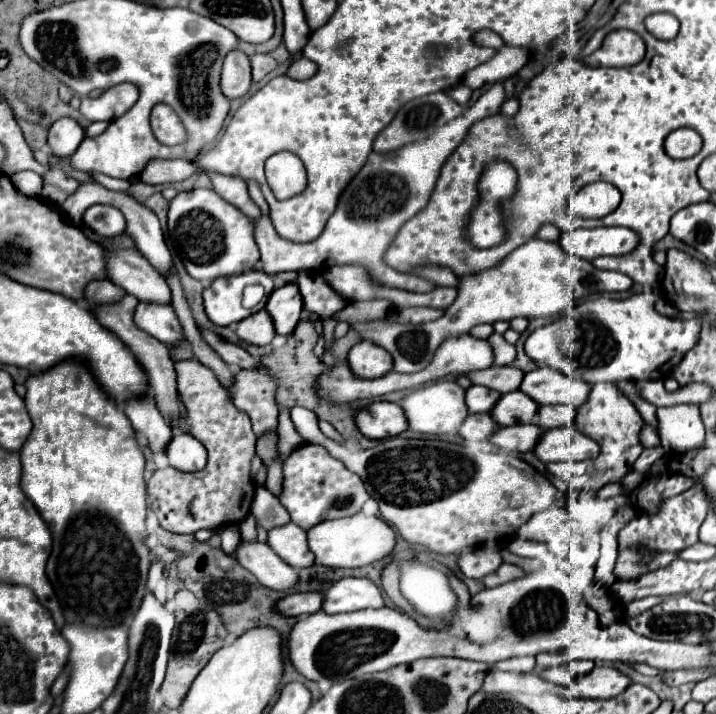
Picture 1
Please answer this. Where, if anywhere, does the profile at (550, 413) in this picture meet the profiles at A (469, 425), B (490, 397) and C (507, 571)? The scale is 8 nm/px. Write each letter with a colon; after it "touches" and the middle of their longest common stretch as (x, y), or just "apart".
A: apart
B: apart
C: apart

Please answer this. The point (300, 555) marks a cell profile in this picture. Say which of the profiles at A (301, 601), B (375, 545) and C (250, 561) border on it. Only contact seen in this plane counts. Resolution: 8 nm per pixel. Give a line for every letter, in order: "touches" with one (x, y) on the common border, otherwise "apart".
A: apart
B: touches (309, 548)
C: touches (281, 557)

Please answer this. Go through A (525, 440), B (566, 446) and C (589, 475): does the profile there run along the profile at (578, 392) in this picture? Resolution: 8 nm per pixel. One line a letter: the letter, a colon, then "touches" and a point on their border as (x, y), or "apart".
A: apart
B: apart
C: touches (587, 397)

